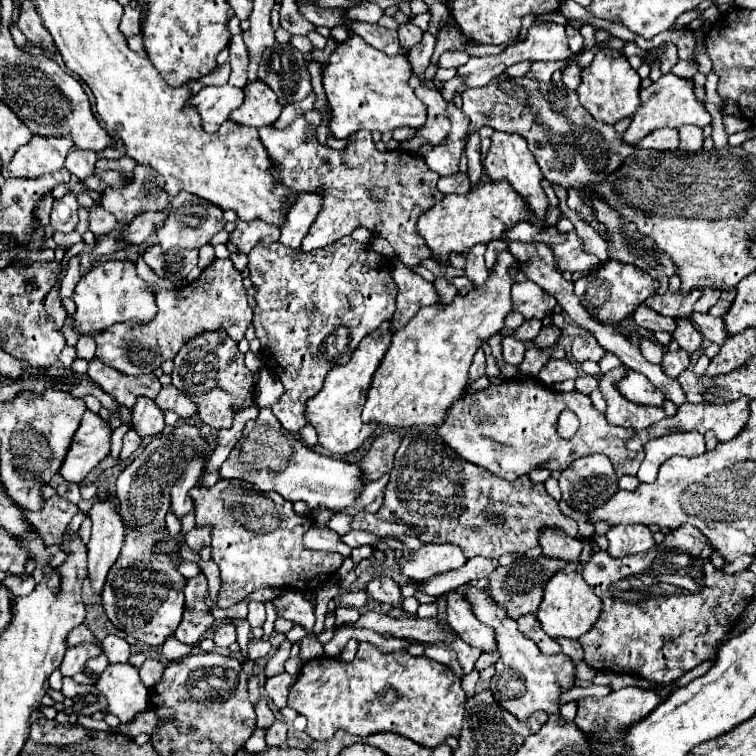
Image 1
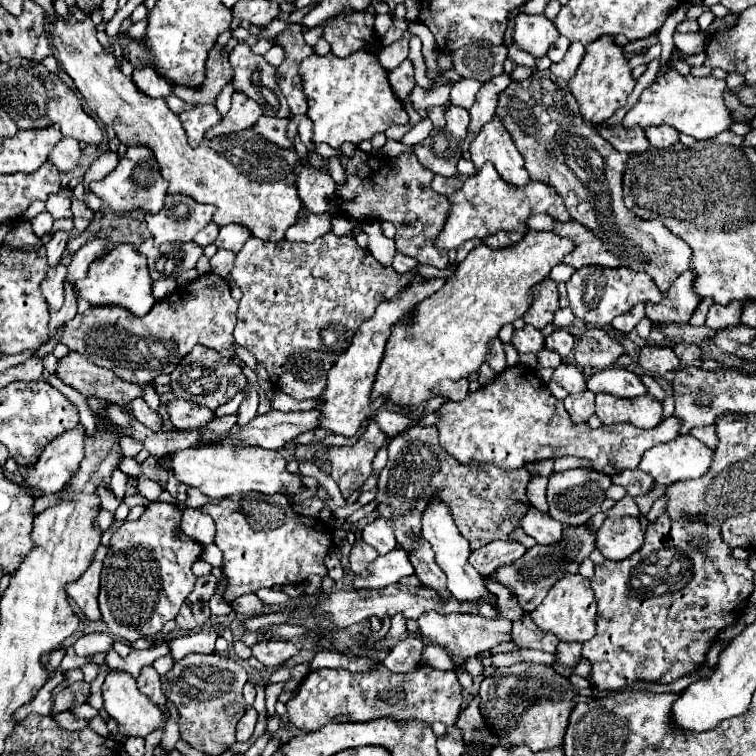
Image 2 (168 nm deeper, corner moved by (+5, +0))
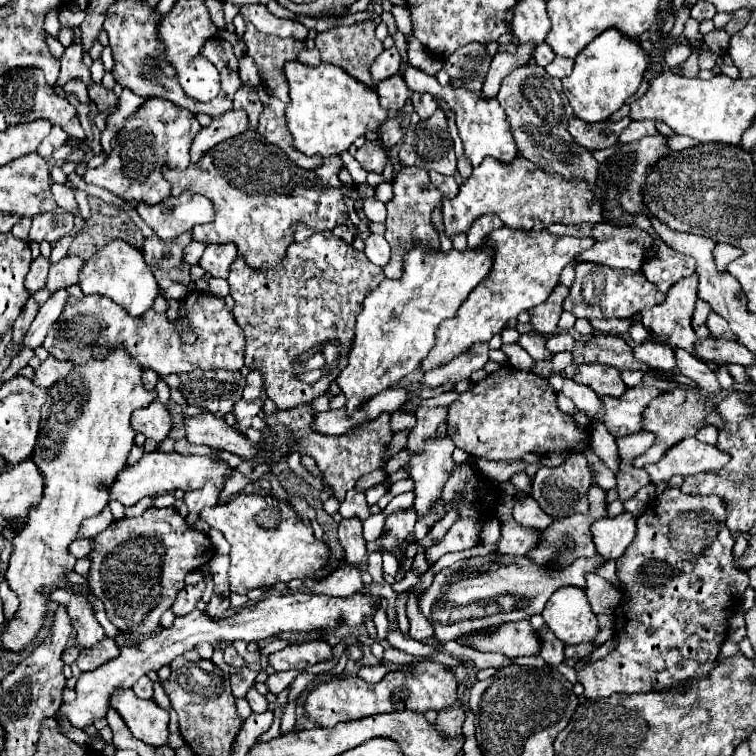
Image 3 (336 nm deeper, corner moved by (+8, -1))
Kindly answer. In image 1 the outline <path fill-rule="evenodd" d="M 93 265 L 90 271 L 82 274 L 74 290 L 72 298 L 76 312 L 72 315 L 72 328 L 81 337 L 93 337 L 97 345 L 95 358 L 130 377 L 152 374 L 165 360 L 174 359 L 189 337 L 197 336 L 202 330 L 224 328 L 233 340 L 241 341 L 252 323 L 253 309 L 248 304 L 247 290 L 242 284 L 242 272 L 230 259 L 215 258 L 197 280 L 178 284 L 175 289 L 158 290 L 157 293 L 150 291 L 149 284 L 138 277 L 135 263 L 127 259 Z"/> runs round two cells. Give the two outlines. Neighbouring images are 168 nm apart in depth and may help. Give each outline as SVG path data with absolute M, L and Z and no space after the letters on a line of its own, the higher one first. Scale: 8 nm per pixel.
M215 258L210 266L202 270L200 277L192 283L184 282L171 290L158 290L155 293L157 313L148 324L139 325L131 321L122 322L106 328L106 331L98 335L94 335L93 340L97 345L95 358L132 377L152 374L154 370L162 366L165 360L174 359L182 345L189 340L189 337L197 336L202 330L224 328L233 340L241 341L245 338L244 332L247 331L253 320L253 309L248 304L248 294L242 280L242 272L234 266L232 260Z
M126 259L96 262L93 265L90 271L82 274L72 296L76 304L72 328L81 337L93 337L122 322L131 321L141 325L154 319L157 313L155 293L150 291L149 284L138 277L135 263Z

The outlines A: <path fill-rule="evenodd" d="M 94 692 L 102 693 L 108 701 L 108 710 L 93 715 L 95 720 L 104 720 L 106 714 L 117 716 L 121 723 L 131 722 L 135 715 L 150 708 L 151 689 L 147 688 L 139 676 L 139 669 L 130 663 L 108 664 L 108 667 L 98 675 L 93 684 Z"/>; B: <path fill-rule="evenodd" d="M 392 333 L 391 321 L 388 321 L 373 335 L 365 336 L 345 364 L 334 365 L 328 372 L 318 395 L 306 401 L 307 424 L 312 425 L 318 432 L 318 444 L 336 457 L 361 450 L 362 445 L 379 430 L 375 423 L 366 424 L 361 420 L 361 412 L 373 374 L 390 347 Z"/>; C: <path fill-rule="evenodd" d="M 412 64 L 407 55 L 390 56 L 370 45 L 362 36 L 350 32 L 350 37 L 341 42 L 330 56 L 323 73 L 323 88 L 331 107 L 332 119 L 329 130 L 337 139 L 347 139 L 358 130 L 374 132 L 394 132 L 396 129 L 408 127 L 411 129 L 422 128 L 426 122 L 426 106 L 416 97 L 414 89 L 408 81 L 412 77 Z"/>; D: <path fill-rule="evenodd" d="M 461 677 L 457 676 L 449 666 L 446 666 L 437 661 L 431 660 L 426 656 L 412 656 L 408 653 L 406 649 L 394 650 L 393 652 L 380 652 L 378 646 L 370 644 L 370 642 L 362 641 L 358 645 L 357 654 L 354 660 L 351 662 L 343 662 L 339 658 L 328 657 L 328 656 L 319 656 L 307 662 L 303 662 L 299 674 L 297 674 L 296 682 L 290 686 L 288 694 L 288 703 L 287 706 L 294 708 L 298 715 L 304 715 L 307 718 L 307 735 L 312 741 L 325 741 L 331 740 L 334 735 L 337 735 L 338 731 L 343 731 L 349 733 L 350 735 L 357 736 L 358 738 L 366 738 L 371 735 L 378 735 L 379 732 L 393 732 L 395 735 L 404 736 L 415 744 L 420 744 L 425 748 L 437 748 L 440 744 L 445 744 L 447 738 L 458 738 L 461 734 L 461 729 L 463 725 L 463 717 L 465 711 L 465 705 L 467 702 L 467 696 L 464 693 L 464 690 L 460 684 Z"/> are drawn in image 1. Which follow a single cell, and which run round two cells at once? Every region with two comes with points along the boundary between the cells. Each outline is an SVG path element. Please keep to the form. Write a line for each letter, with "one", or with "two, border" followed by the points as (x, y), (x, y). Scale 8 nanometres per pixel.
A: one
B: one
C: one
D: one

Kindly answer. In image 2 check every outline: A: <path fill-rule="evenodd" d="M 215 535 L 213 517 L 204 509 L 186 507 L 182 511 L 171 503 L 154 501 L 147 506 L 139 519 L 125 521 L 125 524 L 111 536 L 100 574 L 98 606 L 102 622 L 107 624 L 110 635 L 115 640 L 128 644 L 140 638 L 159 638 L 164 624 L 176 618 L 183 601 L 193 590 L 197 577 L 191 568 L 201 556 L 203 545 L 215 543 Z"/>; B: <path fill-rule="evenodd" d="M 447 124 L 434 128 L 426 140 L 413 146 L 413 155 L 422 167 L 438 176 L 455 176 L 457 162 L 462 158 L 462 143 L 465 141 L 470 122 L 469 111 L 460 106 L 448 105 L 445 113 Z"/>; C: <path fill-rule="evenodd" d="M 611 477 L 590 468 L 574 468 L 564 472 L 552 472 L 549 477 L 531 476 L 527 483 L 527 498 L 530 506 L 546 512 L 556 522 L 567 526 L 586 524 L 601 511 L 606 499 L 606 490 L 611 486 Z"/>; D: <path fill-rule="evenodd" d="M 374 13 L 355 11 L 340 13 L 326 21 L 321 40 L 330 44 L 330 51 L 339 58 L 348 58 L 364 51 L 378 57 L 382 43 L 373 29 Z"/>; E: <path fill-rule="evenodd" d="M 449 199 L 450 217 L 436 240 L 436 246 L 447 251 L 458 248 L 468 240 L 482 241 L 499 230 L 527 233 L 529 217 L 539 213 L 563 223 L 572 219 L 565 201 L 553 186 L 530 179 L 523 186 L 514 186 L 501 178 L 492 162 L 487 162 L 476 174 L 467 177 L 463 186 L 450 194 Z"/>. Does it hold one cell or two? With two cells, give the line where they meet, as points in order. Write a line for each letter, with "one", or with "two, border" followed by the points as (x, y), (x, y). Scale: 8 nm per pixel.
A: two, border (182, 511), (179, 527), (202, 545)
B: one
C: two, border (547, 478), (545, 483), (545, 499), (548, 512)
D: one
E: one

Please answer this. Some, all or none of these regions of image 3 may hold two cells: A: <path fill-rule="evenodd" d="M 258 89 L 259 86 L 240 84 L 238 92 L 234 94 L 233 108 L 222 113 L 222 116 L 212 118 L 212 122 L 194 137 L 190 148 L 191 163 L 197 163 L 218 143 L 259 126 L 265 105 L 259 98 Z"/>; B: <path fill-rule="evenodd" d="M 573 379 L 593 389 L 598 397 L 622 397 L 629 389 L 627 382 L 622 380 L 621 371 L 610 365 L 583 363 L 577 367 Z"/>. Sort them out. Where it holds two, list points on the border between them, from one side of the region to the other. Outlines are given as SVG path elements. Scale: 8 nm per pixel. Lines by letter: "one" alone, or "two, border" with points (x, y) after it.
A: two, border (233, 108), (241, 108), (246, 113), (249, 129)
B: one

